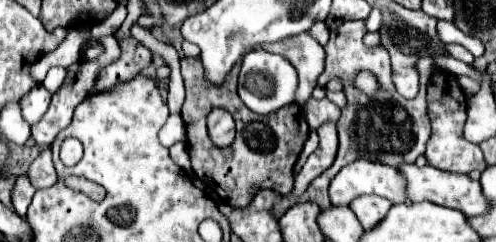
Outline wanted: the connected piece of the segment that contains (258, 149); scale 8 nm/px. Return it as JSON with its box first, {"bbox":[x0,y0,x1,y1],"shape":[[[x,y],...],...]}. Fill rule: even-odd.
{"bbox":[181,58,309,208],"shape":[[[181,58],[181,76],[185,80],[187,98],[181,110],[187,130],[187,150],[193,174],[207,186],[215,186],[217,196],[235,208],[245,208],[251,202],[255,188],[275,190],[279,194],[291,194],[293,190],[293,166],[301,154],[303,142],[307,140],[309,128],[305,120],[299,120],[299,106],[289,104],[287,108],[269,116],[251,112],[237,94],[237,76],[241,64],[237,64],[223,86],[209,86],[203,78],[203,66],[197,58]],[[211,108],[225,108],[237,122],[237,136],[231,146],[215,148],[207,134],[207,112]]]}

